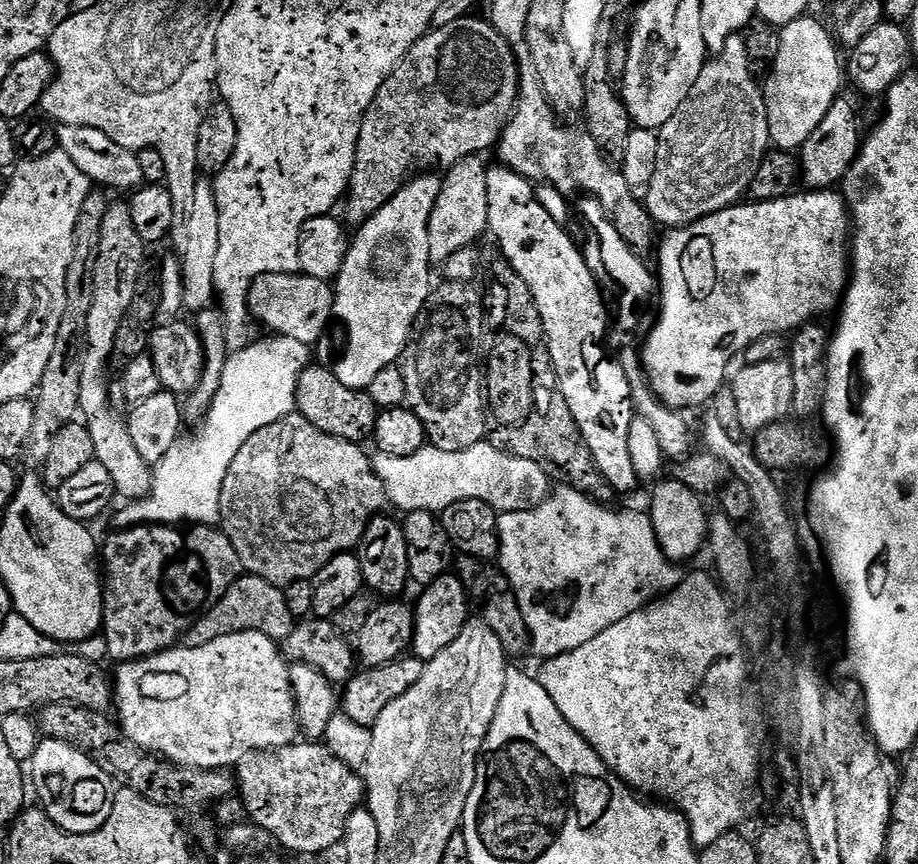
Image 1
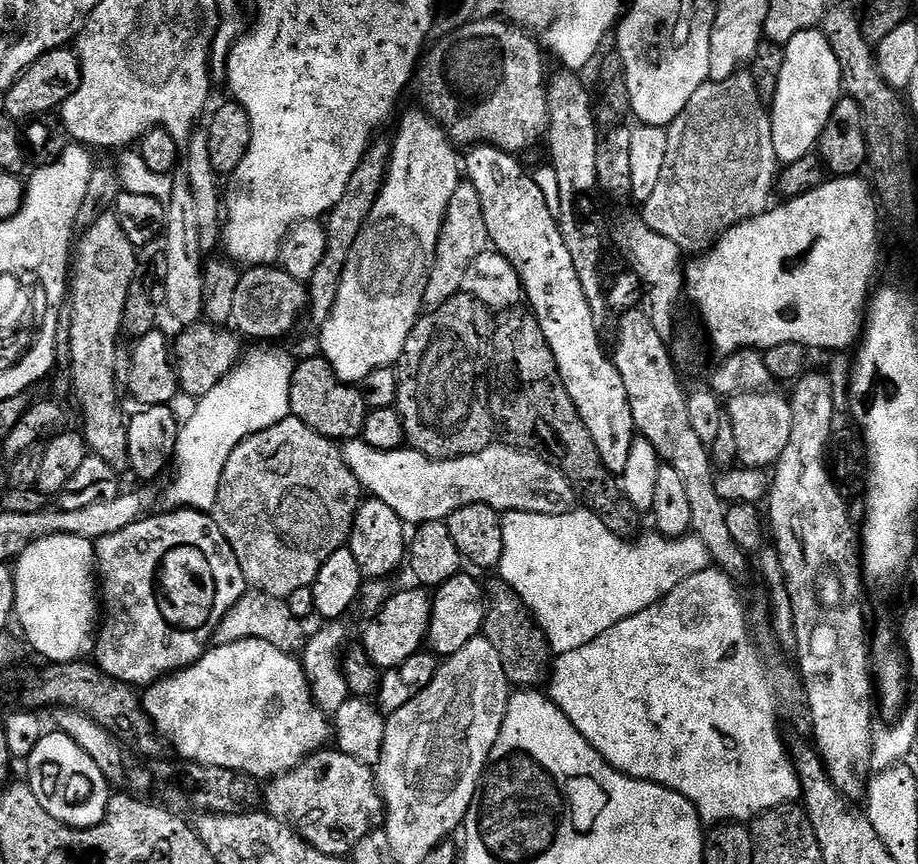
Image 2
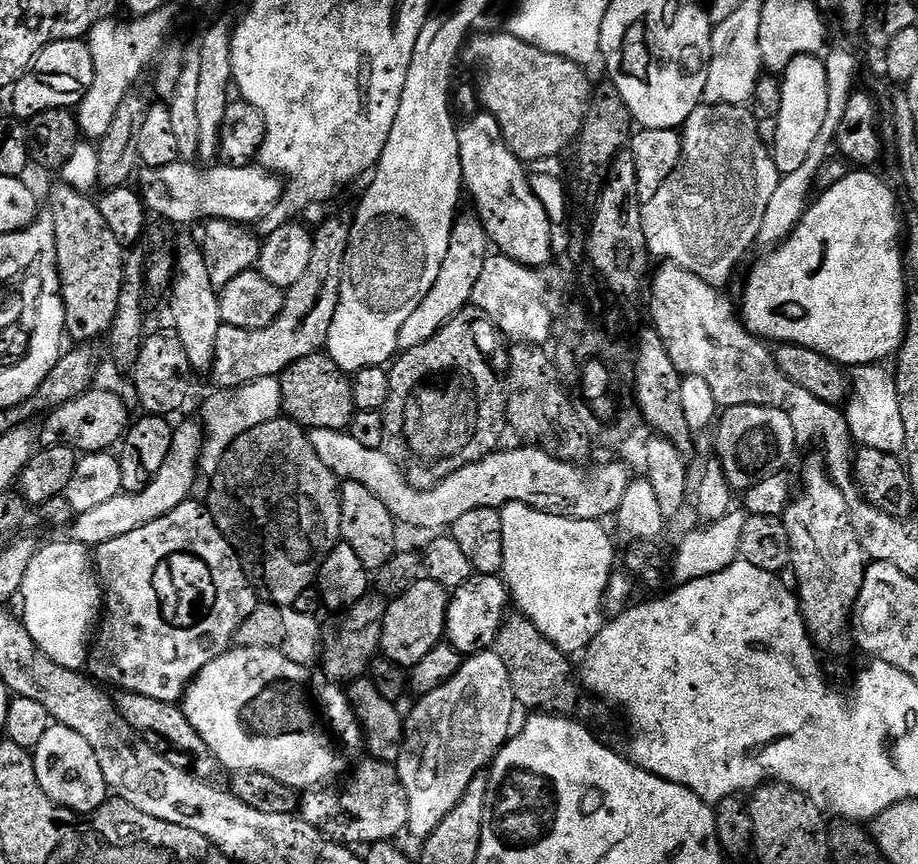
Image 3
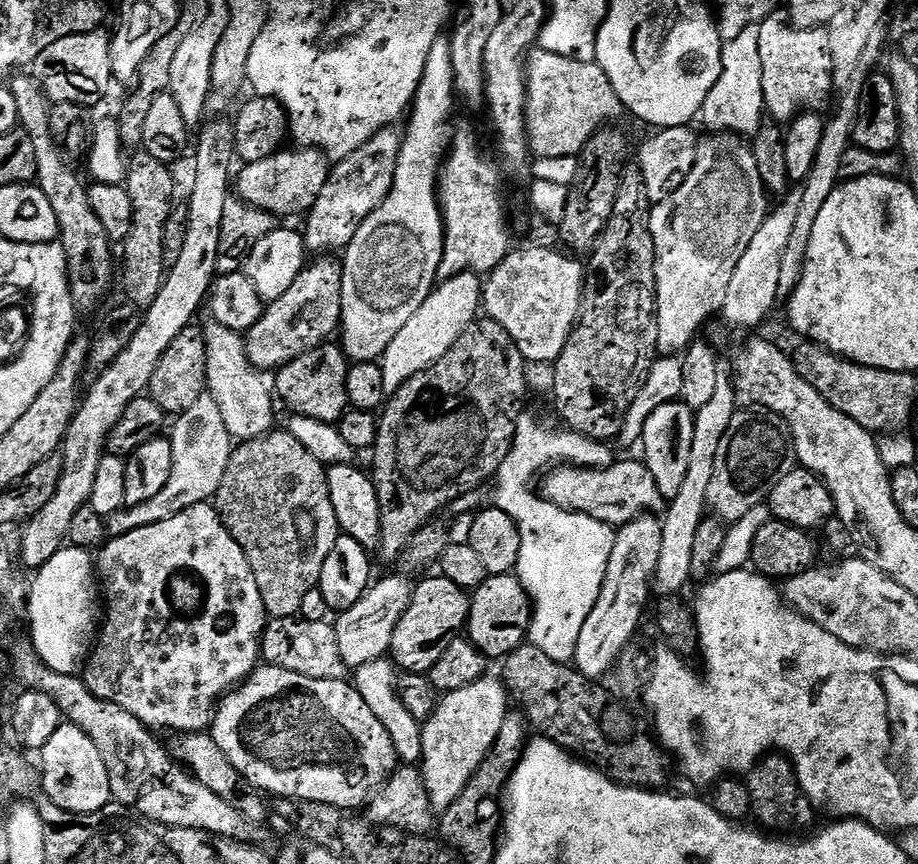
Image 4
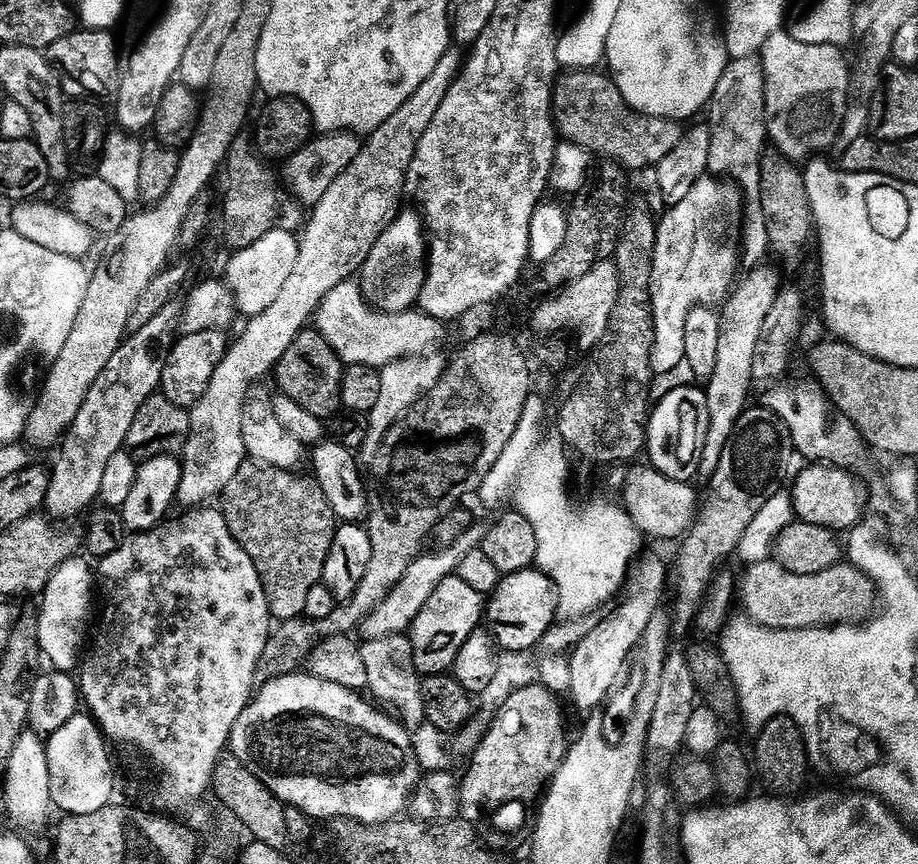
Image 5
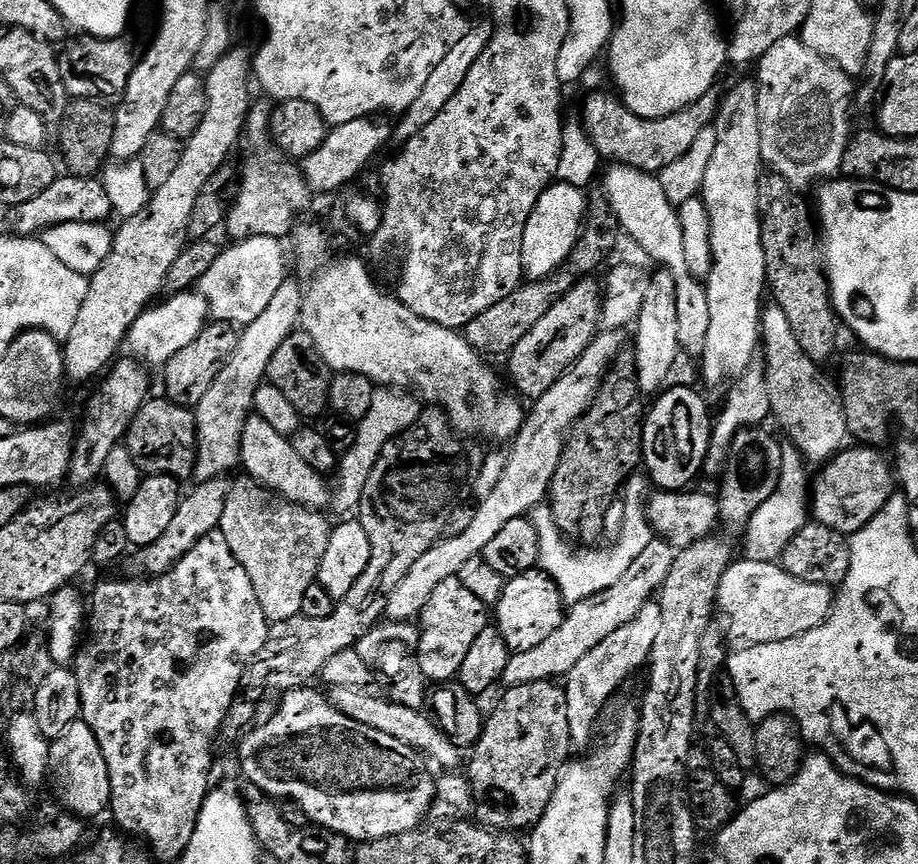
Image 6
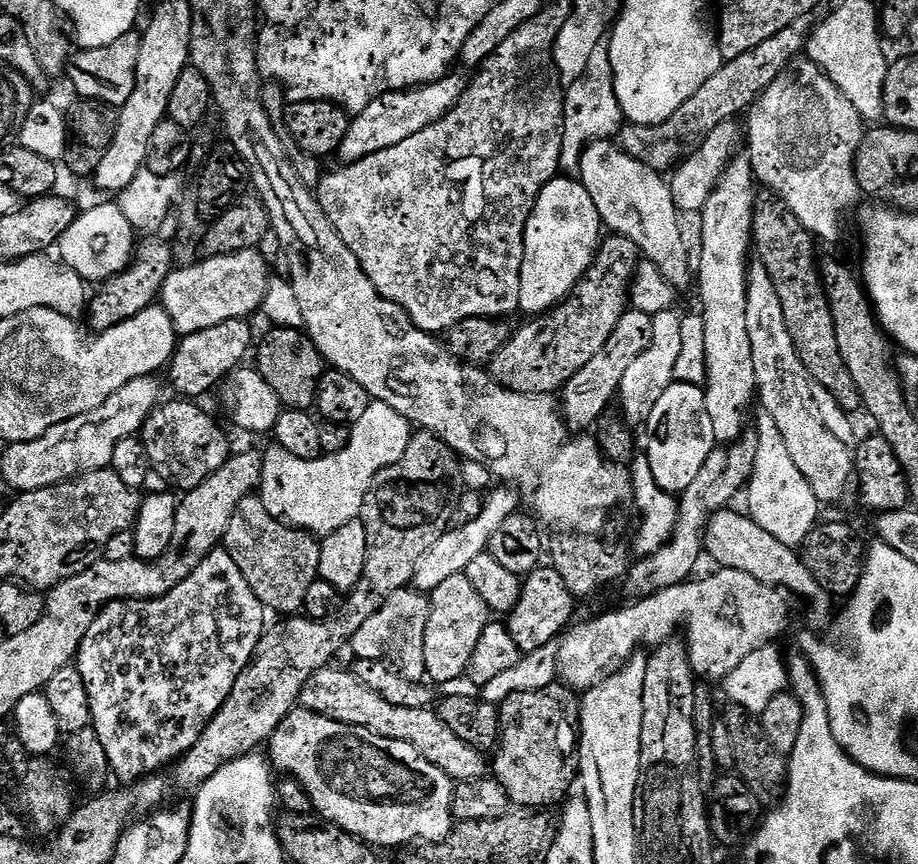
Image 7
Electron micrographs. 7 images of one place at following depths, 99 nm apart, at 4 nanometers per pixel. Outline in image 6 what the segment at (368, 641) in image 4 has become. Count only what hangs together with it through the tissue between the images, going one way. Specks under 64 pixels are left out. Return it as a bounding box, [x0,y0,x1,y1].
[386,330,621,621]

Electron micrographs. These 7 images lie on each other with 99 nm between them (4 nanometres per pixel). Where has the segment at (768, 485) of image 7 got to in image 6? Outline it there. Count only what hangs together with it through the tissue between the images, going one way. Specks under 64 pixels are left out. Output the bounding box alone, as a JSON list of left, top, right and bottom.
[743,467,810,562]

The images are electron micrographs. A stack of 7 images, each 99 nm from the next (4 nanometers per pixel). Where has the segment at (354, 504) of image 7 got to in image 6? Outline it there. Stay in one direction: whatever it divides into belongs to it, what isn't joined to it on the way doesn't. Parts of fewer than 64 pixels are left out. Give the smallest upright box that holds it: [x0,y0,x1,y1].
[240,390,421,509]

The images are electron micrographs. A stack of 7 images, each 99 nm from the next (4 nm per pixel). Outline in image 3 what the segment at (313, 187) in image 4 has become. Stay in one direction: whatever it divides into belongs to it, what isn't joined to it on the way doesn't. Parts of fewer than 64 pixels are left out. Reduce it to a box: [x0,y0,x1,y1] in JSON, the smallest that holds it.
[139,162,285,226]

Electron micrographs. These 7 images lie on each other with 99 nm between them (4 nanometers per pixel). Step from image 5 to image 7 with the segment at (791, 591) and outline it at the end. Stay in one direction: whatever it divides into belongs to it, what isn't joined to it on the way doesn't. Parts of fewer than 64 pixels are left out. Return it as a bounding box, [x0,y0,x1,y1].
[556,568,789,690]

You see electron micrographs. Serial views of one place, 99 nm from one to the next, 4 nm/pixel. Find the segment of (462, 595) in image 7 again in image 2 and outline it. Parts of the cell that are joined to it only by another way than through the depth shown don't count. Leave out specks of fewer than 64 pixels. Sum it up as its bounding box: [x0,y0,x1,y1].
[362,587,432,670]

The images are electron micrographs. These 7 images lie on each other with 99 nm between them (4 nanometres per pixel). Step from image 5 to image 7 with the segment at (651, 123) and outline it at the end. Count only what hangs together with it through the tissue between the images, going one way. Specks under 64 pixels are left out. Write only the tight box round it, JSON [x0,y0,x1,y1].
[618,15,814,174]

